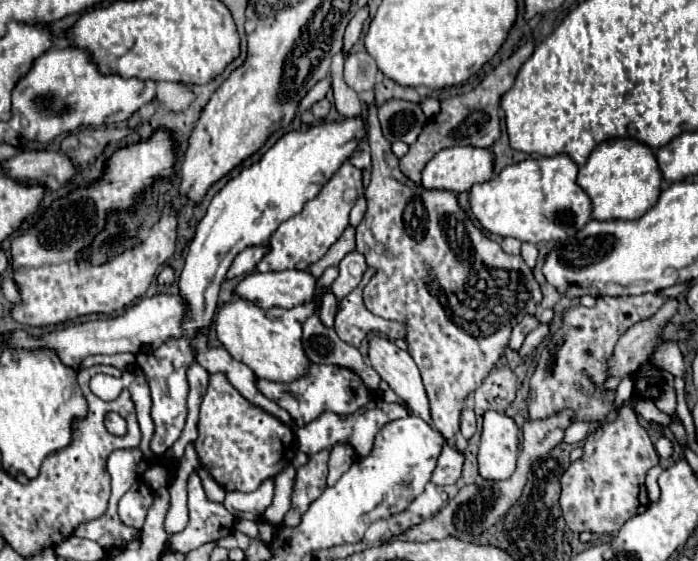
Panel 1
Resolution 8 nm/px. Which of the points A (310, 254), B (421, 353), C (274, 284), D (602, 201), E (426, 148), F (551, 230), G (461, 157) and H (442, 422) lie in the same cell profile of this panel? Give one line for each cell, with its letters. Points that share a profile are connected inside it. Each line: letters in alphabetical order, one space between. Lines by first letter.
A
B H
C
D
E
F
G

